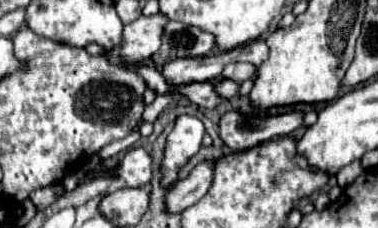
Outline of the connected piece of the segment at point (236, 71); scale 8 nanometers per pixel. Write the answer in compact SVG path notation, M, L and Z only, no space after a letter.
M230 63L230 65L224 67L222 75L226 79L232 79L236 83L242 83L242 81L250 79L254 75L254 71L256 71L256 67L252 63Z

